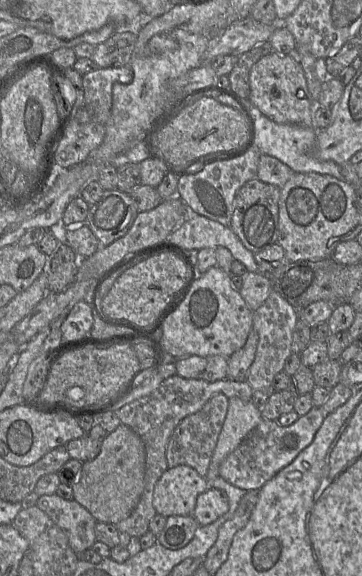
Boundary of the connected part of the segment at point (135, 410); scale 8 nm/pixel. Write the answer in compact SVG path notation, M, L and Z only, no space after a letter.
M175 374L163 380L159 387L149 395L126 404L117 411L121 423L130 427L142 439L146 454L142 496L131 515L116 524L119 532L125 532L131 537L140 538L149 531L149 523L157 514L153 506L154 488L159 478L169 468L166 448L174 429L186 416L199 411L213 395L219 393L226 395L228 398L237 397L243 400L251 400L253 389L246 380L225 378L217 381L206 381L183 378Z

